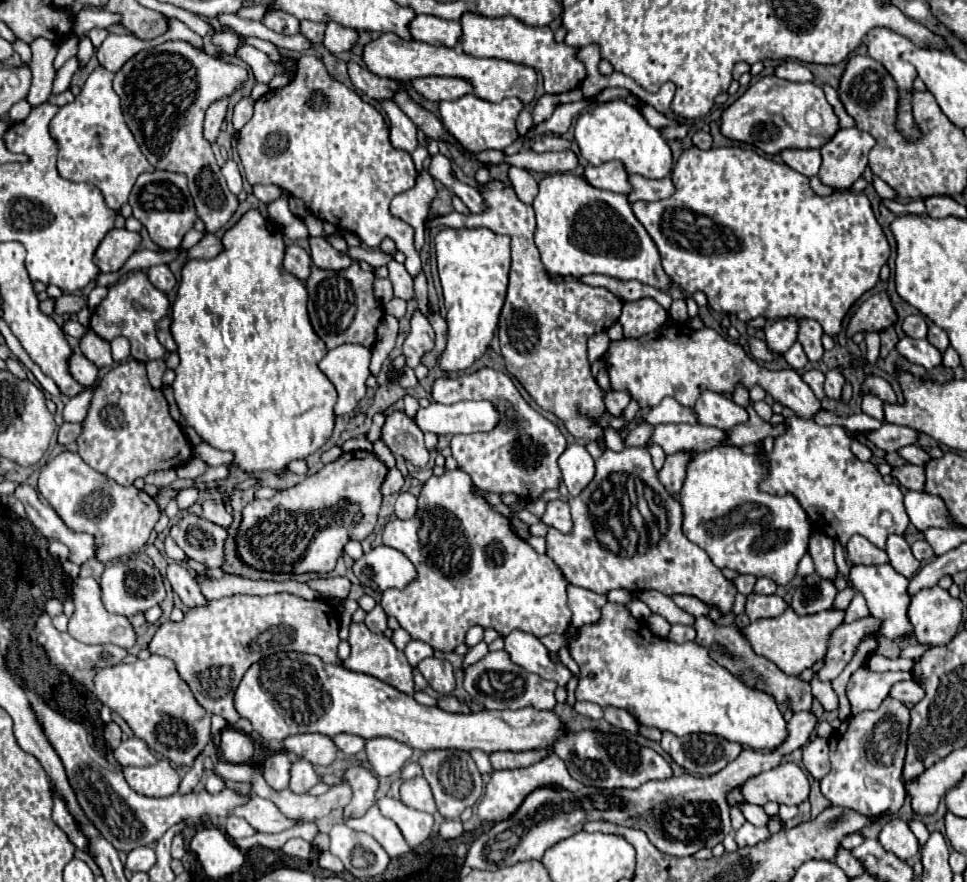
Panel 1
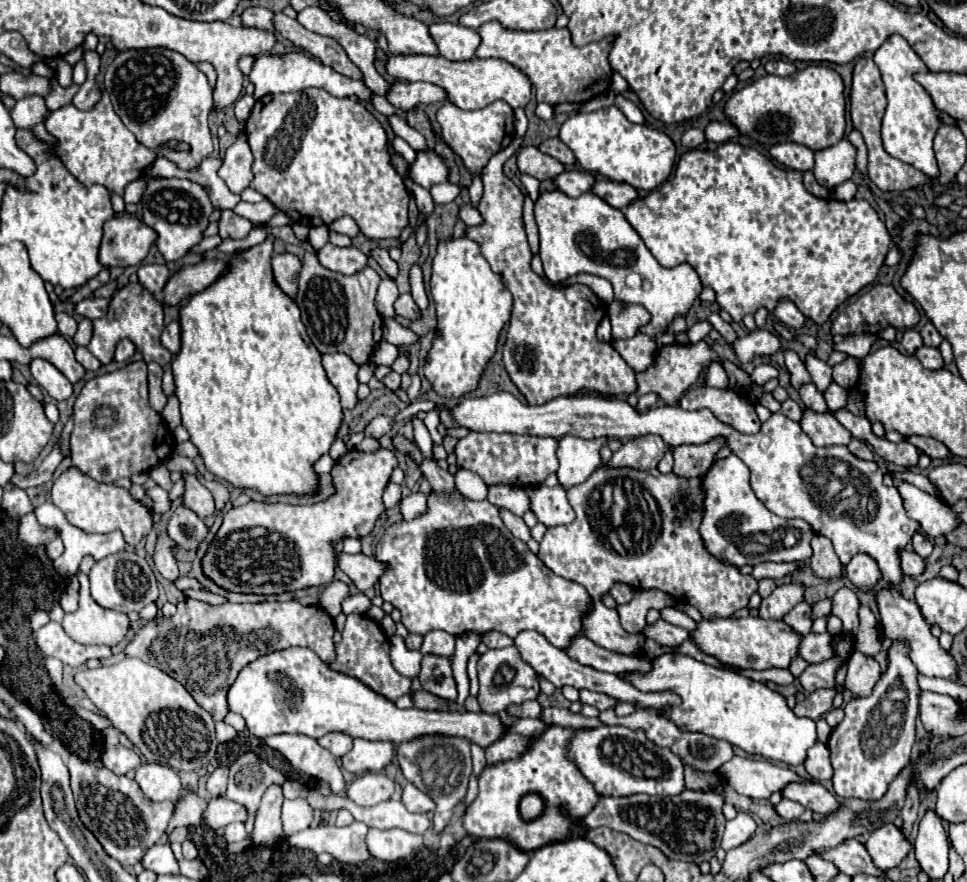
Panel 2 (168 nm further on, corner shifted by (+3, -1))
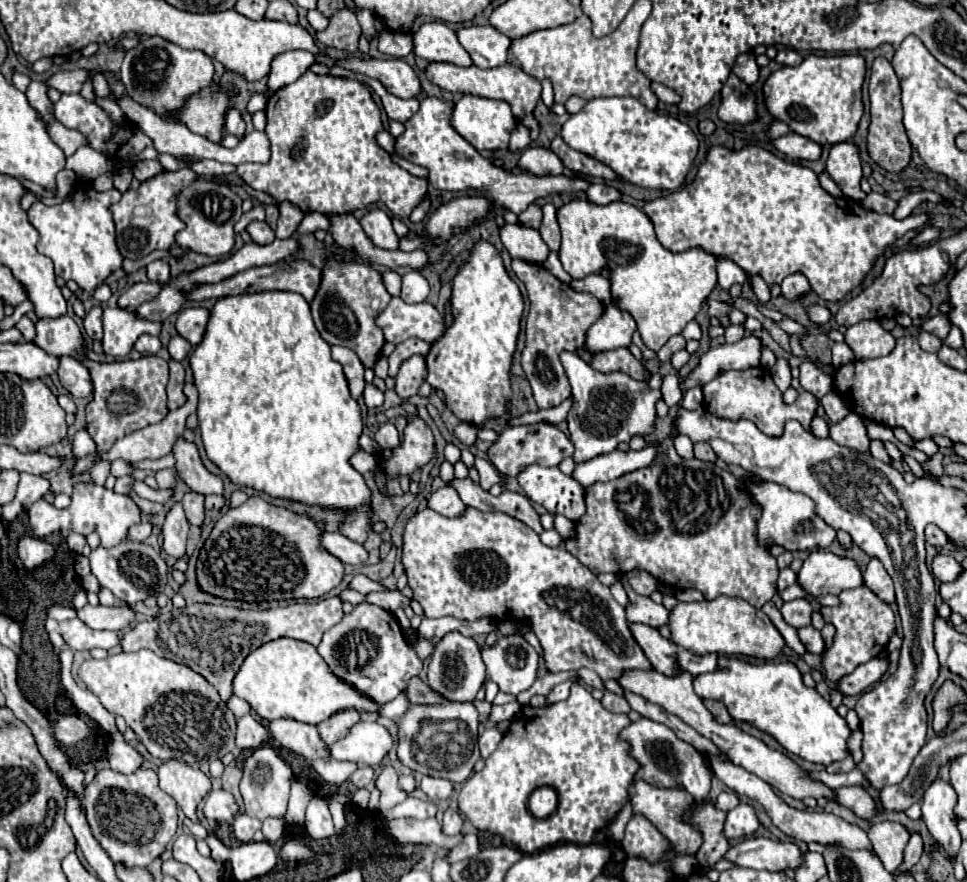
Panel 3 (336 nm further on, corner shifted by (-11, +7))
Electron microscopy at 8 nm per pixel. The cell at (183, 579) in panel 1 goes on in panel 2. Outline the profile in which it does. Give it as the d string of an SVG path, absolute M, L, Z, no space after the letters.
M162 532L158 536L158 546L154 552L154 566L166 580L176 582L180 578L180 572L176 566L176 558L170 552L170 544L172 544L172 540L166 536L166 532Z

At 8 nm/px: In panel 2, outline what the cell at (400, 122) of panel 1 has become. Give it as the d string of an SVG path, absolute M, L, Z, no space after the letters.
M286 52L286 54L280 54L280 56L274 56L274 54L260 54L256 56L254 60L254 68L250 72L250 80L254 82L256 90L254 90L254 98L260 100L262 96L266 94L278 94L278 92L298 92L302 88L324 88L326 92L330 92L332 96L336 98L350 98L350 96L356 96L358 100L362 102L370 102L370 88L360 80L360 82L354 82L338 72L334 72L332 68L320 64L316 58L308 58L306 54L302 52Z

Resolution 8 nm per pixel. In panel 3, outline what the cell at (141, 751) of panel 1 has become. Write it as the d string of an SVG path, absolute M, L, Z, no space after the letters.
M116 732L108 744L108 764L114 772L132 774L142 766L142 756L124 740L120 732Z

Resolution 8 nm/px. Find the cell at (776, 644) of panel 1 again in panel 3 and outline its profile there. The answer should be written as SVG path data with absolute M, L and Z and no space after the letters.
M718 596L714 600L700 600L700 602L678 602L668 612L668 628L670 628L670 640L696 656L704 654L744 654L754 656L762 660L772 660L776 654L780 654L782 646L786 644L780 632L774 628L770 618L750 606L748 602L740 598L730 596Z

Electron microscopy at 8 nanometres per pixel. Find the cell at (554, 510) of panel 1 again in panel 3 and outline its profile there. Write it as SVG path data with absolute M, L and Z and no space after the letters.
M530 464L522 468L516 480L532 502L542 504L554 516L562 514L568 520L578 522L586 512L582 486L572 476L562 474L556 466Z

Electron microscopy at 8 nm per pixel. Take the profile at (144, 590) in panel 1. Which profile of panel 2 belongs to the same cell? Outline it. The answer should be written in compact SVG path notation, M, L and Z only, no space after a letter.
M128 550L110 554L110 556L98 560L92 566L88 578L90 578L92 598L102 608L130 614L130 612L140 612L144 606L156 602L156 598L158 598L158 586L156 586L156 578L154 578L150 564L144 558L140 558L138 554L128 552Z

